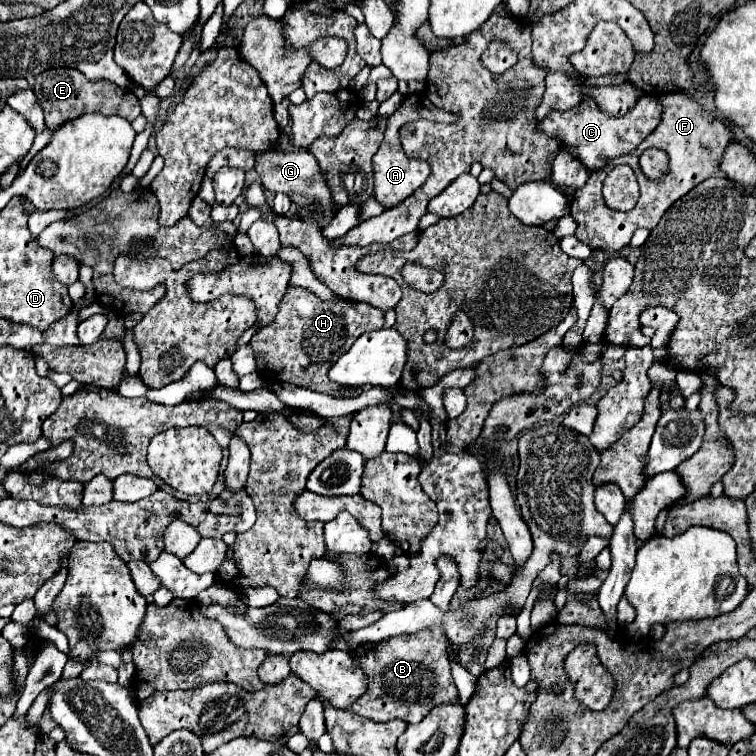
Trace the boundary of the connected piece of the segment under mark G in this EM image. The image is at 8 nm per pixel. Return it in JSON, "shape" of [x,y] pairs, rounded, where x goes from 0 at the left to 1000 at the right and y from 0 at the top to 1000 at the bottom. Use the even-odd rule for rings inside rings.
{"shape":[[[393,197],[393,200],[353,200],[353,202],[340,202],[337,205],[337,226],[343,231],[345,245],[364,255],[377,255],[382,258],[382,263],[396,274],[396,287],[401,292],[417,292],[422,298],[435,295],[443,287],[443,274],[438,271],[438,253],[433,250],[433,242],[427,237],[427,231],[422,229],[422,218],[417,213],[417,208],[403,200],[403,197]]]}

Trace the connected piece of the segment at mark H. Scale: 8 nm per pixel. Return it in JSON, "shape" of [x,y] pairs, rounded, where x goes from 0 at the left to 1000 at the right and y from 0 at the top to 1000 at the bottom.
{"shape":[[[382,380],[374,398],[369,401],[369,414],[364,417],[364,422],[356,430],[351,430],[348,435],[343,435],[343,440],[337,440],[332,448],[332,459],[340,467],[343,499],[351,507],[385,507],[393,512],[403,512],[411,517],[422,517],[422,520],[448,525],[446,517],[454,509],[440,507],[433,499],[438,483],[454,467],[459,467],[459,462],[464,462],[464,456],[472,451],[472,446],[478,446],[485,438],[499,438],[504,433],[507,433],[507,411],[501,411],[485,401],[467,401],[467,398],[454,398],[454,396],[427,398],[417,388],[411,388],[409,382]]]}

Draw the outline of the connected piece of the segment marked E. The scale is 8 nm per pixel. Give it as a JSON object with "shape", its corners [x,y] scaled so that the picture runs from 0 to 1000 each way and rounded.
{"shape":[[[65,91],[65,94],[57,94],[54,99],[49,99],[44,120],[49,126],[52,139],[60,147],[60,165],[65,171],[75,171],[86,160],[102,157],[102,155],[107,155],[112,149],[157,152],[157,155],[163,155],[168,160],[176,160],[179,155],[187,152],[184,131],[171,118],[160,118],[152,110],[142,107],[142,104],[118,107],[102,91]]]}

